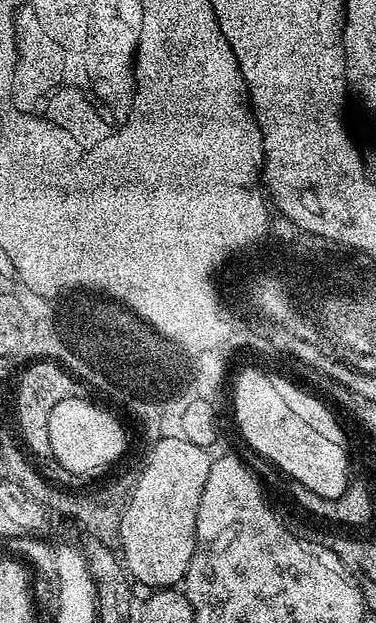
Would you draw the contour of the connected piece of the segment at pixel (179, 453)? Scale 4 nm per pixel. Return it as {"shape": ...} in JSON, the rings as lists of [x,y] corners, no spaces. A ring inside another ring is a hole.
{"shape":[[[186,439],[176,443],[167,441],[153,452],[148,465],[140,467],[137,472],[138,480],[134,483],[134,492],[132,489],[126,500],[117,540],[122,545],[120,559],[135,584],[143,583],[146,589],[174,589],[185,580],[188,565],[198,545],[196,521],[200,497],[204,493],[204,481],[208,481],[208,469],[212,462],[212,455],[209,454],[211,452],[207,448],[194,445]]]}

